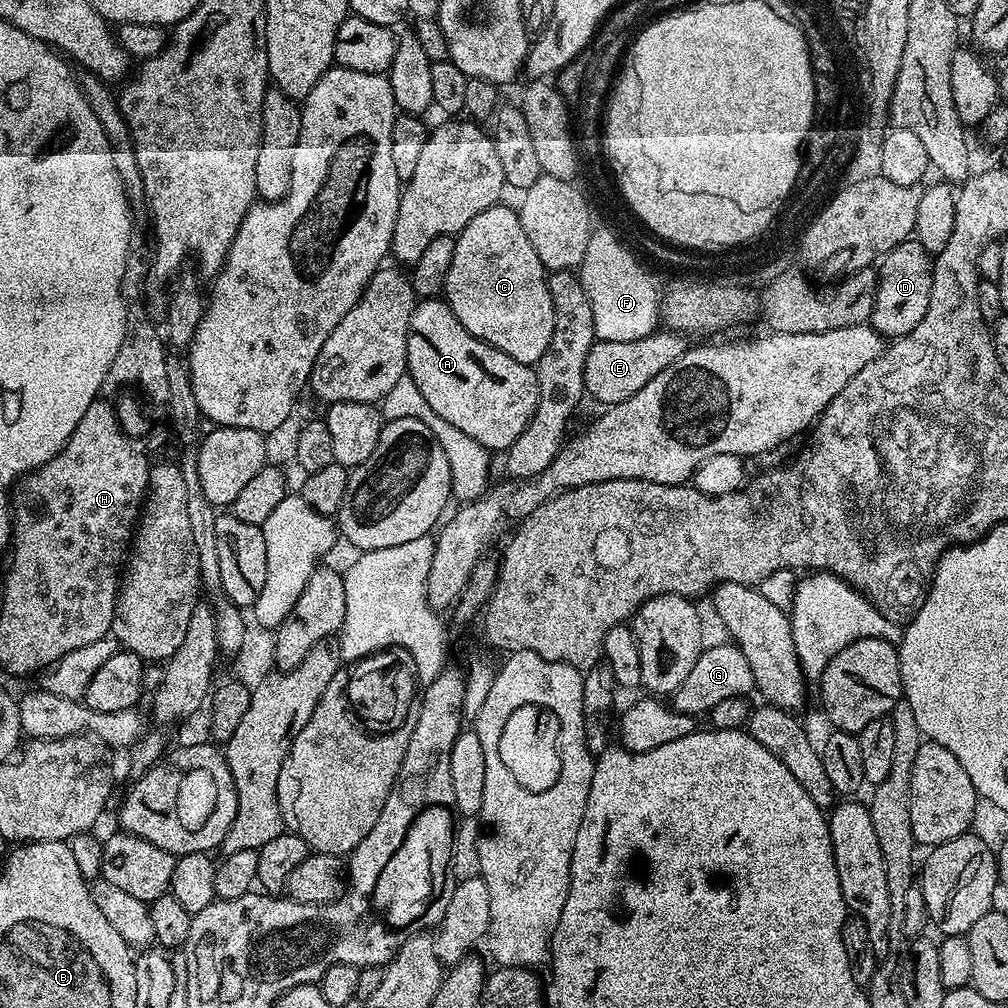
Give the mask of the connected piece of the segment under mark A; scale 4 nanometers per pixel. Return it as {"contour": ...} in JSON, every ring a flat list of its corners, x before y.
{"contour":[[424,298,417,303,408,323,408,371,414,386,422,390,422,398,438,414,446,418,450,426,458,426,462,434,474,438,474,442,489,450,507,450,526,430,534,410,538,406,538,378,533,365,523,364,510,354,491,348,486,342,474,338,450,310,450,306,440,298]]}

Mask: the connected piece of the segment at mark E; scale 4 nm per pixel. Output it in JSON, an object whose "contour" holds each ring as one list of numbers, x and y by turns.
{"contour":[[657,330,651,336,637,340,599,339,592,344,590,354,587,355,587,366,583,370,585,393,590,398,592,396,598,400,602,406,611,406,623,400,629,400,631,396,638,394,638,390,642,390,642,386,646,386,646,382,650,382,650,378,658,378,658,374,662,374,666,366,678,362,678,358,682,358,689,348,689,341,681,333,671,330]]}

